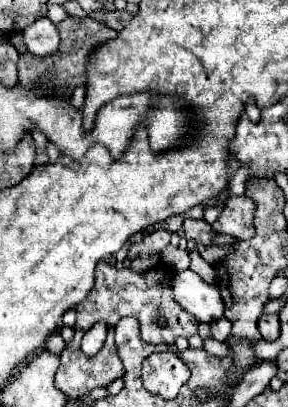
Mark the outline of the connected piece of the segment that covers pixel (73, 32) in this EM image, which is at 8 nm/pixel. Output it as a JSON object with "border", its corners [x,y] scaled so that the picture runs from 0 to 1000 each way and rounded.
{"border":[[[302,39],[295,49],[253,49],[253,44],[226,44],[219,54],[198,59],[198,79],[212,88],[212,108],[205,108],[205,123],[184,128],[177,138],[156,138],[156,143],[128,143],[128,138],[108,138],[101,128],[73,133],[66,138],[66,152],[59,152],[59,172],[66,172],[66,206],[87,211],[87,216],[115,216],[122,201],[149,201],[149,206],[170,206],[170,221],[177,226],[247,226],[253,216],[267,211],[288,211],[302,201],[302,147],[316,138],[316,128],[406,88],[399,74],[372,69],[365,59],[323,49],[316,39]]]}

